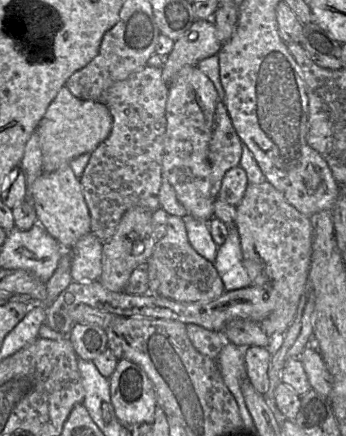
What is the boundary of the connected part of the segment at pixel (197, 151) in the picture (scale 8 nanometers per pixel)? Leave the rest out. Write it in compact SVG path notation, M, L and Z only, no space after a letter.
M184 66L169 84L162 176L167 177L187 213L205 222L214 217L214 202L218 198L212 195L211 189L209 143L219 101L214 84L197 66Z

